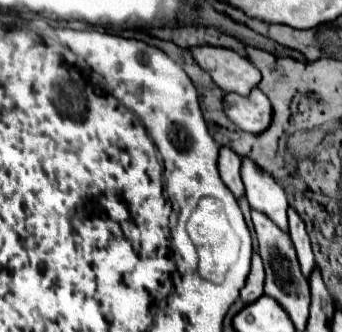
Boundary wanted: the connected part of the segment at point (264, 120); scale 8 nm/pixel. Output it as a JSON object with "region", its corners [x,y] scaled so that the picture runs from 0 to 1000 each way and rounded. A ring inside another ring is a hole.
{"region":[[[743,262],[743,274],[731,274],[719,292],[696,280],[661,280],[655,340],[690,383],[719,401],[766,401],[795,358],[789,304],[754,262]]]}

